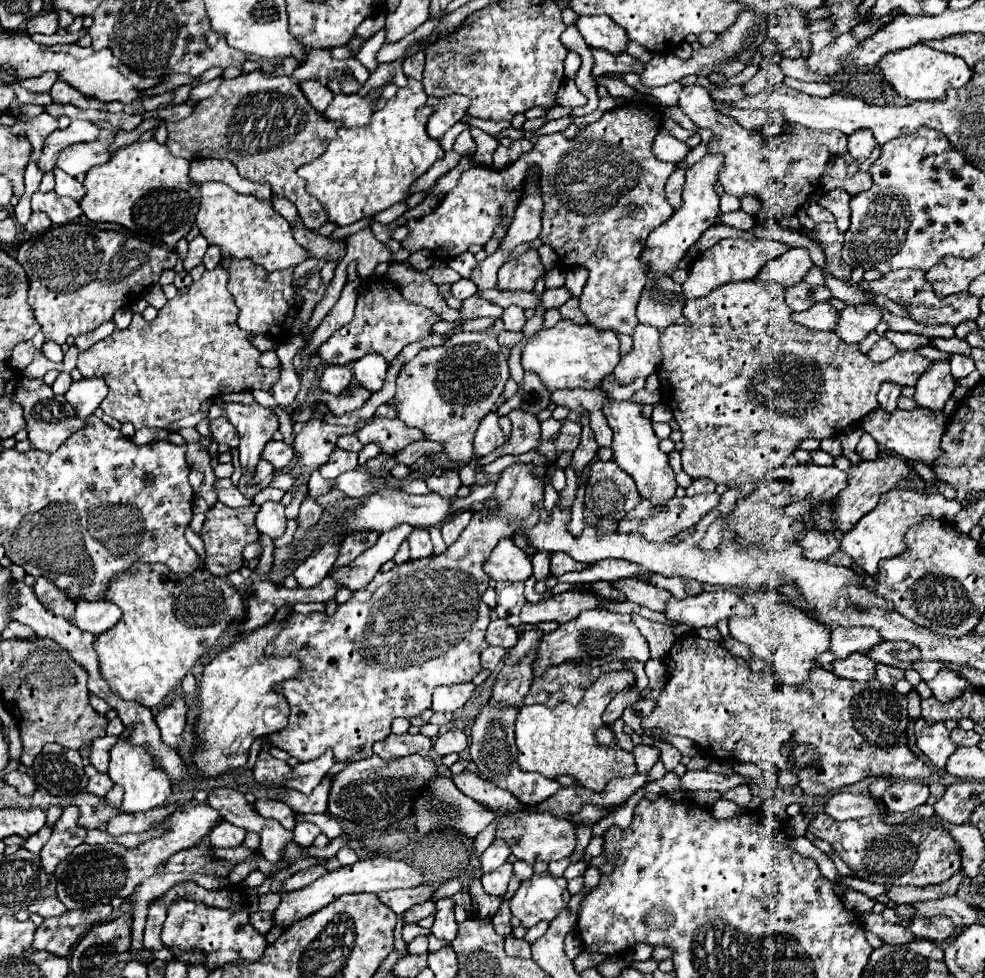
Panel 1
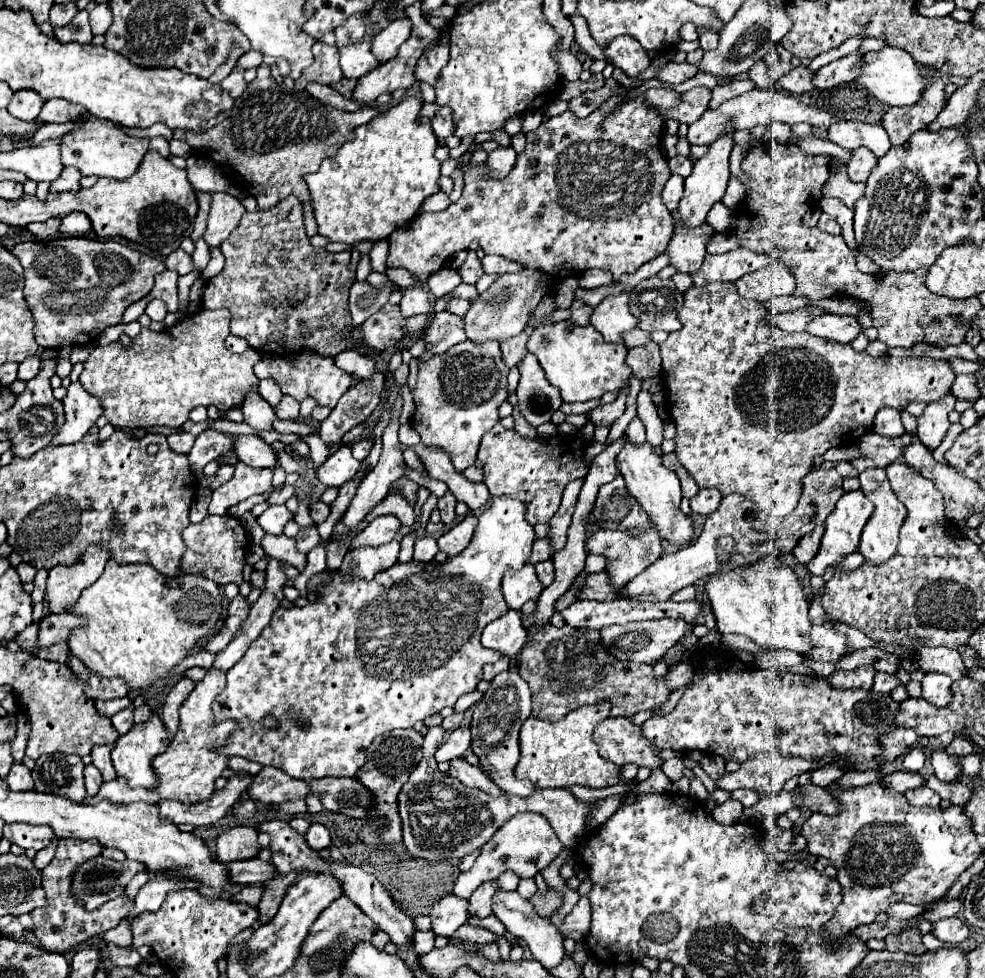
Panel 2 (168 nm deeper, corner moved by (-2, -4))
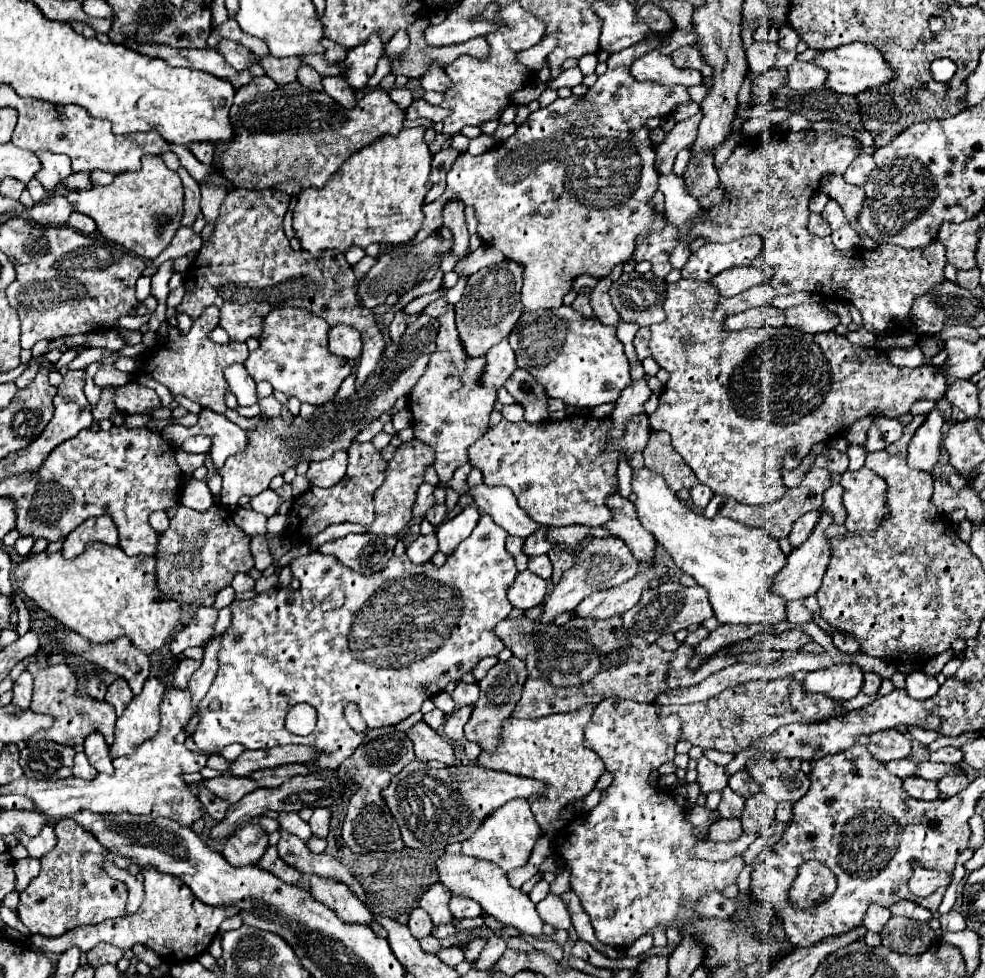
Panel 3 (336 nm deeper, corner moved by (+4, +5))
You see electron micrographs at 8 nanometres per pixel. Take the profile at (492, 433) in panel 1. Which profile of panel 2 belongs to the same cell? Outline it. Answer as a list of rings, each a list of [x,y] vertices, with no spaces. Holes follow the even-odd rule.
[[[495,424],[481,440],[477,458],[483,462],[485,470],[485,486],[493,496],[507,494],[517,500],[525,500],[529,524],[549,522],[551,516],[557,512],[563,488],[587,474],[585,460],[583,460],[585,444],[581,444],[579,436],[553,436],[553,438],[535,438],[525,440],[517,436],[515,430],[507,430],[501,424]]]

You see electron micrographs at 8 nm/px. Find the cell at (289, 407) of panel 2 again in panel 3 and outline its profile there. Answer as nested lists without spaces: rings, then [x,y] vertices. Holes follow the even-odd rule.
[[[421,313],[415,323],[407,325],[405,333],[399,339],[399,345],[395,345],[395,341],[391,339],[387,341],[379,365],[367,377],[361,389],[357,389],[351,397],[341,399],[341,403],[335,401],[325,403],[323,407],[317,409],[317,413],[311,419],[303,419],[297,415],[291,423],[287,423],[281,419],[281,405],[273,395],[259,399],[261,421],[257,423],[255,431],[247,431],[245,451],[227,457],[225,465],[219,471],[223,477],[223,487],[221,487],[223,505],[235,509],[241,495],[249,497],[259,495],[269,487],[273,477],[283,475],[287,469],[297,467],[301,461],[307,463],[323,461],[337,451],[349,449],[349,445],[355,441],[361,429],[365,429],[371,421],[379,419],[385,411],[389,411],[395,405],[395,401],[399,397],[405,397],[419,381],[419,377],[425,373],[429,357],[435,351],[437,329],[439,321]]]

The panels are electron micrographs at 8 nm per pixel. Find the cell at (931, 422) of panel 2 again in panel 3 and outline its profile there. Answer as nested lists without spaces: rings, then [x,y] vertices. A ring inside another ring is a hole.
[[[933,409],[927,415],[927,423],[923,423],[917,433],[913,435],[909,443],[907,453],[907,465],[911,469],[933,473],[937,461],[939,461],[939,449],[941,449],[941,425],[943,419],[937,409]]]

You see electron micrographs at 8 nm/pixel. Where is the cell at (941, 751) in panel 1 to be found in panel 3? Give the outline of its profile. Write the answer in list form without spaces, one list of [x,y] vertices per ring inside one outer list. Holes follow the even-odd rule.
[[[947,775],[947,777],[943,777],[939,783],[939,789],[941,789],[941,793],[945,795],[945,797],[953,797],[953,795],[957,795],[959,791],[963,791],[967,785],[969,785],[969,777],[965,777],[965,775]]]

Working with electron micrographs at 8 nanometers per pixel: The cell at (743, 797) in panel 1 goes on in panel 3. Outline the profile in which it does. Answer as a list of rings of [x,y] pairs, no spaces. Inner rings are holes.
[[[739,771],[739,773],[735,773],[735,775],[731,775],[729,777],[729,783],[727,783],[735,793],[739,793],[741,797],[745,797],[745,799],[749,799],[751,795],[755,795],[755,793],[759,793],[759,785],[751,779],[751,775],[747,775],[747,771]]]

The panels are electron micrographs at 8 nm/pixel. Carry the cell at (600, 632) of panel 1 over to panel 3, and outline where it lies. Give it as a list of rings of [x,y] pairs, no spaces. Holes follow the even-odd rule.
[[[667,581],[667,583],[659,585],[657,589],[643,591],[639,603],[633,609],[629,609],[627,613],[623,613],[623,625],[629,631],[647,639],[649,643],[655,643],[665,633],[677,633],[691,625],[701,625],[709,617],[713,617],[713,609],[711,609],[707,591],[703,587],[699,587],[699,585],[683,587],[681,583]]]

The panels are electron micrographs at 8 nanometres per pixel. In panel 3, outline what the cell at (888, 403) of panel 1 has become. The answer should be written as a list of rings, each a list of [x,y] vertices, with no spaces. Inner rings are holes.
[[[875,417],[873,425],[867,431],[867,451],[883,451],[893,441],[901,439],[903,425],[899,419]]]

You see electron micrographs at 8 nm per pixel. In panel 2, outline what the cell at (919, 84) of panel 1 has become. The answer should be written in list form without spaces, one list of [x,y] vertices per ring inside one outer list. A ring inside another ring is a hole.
[[[887,46],[879,52],[869,52],[865,56],[865,70],[857,78],[857,82],[869,90],[871,96],[881,100],[887,106],[913,106],[921,100],[925,88],[935,80],[937,70],[917,64],[917,60],[903,48],[897,46]]]

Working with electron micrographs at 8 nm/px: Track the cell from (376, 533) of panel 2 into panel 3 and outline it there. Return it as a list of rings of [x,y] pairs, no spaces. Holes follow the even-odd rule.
[[[413,439],[397,447],[393,459],[389,461],[385,483],[375,491],[375,521],[369,527],[369,533],[399,535],[403,531],[403,527],[411,521],[411,509],[415,503],[417,489],[423,483],[425,469],[433,463],[433,459],[435,459],[433,449],[427,443],[421,443],[419,439]]]

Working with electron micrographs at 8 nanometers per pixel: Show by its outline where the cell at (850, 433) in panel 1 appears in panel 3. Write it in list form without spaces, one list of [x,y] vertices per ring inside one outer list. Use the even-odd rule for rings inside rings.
[[[863,467],[859,471],[845,471],[841,475],[843,487],[843,505],[847,509],[845,527],[851,533],[859,529],[873,531],[883,515],[887,515],[885,507],[885,481],[875,475],[871,469]]]

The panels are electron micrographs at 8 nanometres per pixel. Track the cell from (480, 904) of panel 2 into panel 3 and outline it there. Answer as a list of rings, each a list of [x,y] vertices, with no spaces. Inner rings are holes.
[[[451,897],[449,911],[457,919],[463,919],[463,917],[479,917],[483,913],[483,909],[479,907],[479,903],[475,903],[473,899],[463,899],[463,897]]]

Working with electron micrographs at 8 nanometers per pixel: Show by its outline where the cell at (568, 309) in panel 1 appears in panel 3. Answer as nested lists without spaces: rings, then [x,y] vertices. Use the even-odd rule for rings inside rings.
[[[583,289],[579,295],[577,295],[577,299],[573,301],[573,305],[571,305],[575,311],[579,311],[583,317],[593,317],[593,309],[591,309],[591,305],[589,305],[589,291],[587,289]]]

